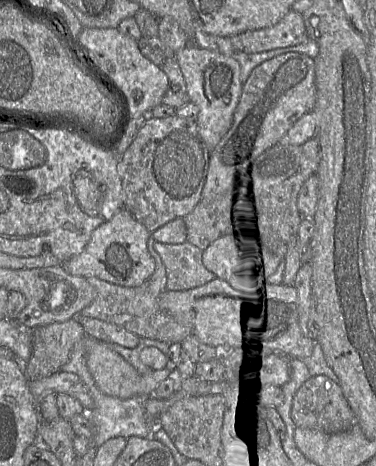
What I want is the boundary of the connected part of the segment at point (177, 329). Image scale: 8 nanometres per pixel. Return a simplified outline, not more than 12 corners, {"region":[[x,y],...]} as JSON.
{"region":[[150,236],[155,271],[127,287],[86,277],[96,297],[75,318],[110,321],[140,338],[192,335],[158,305],[167,273]]}

